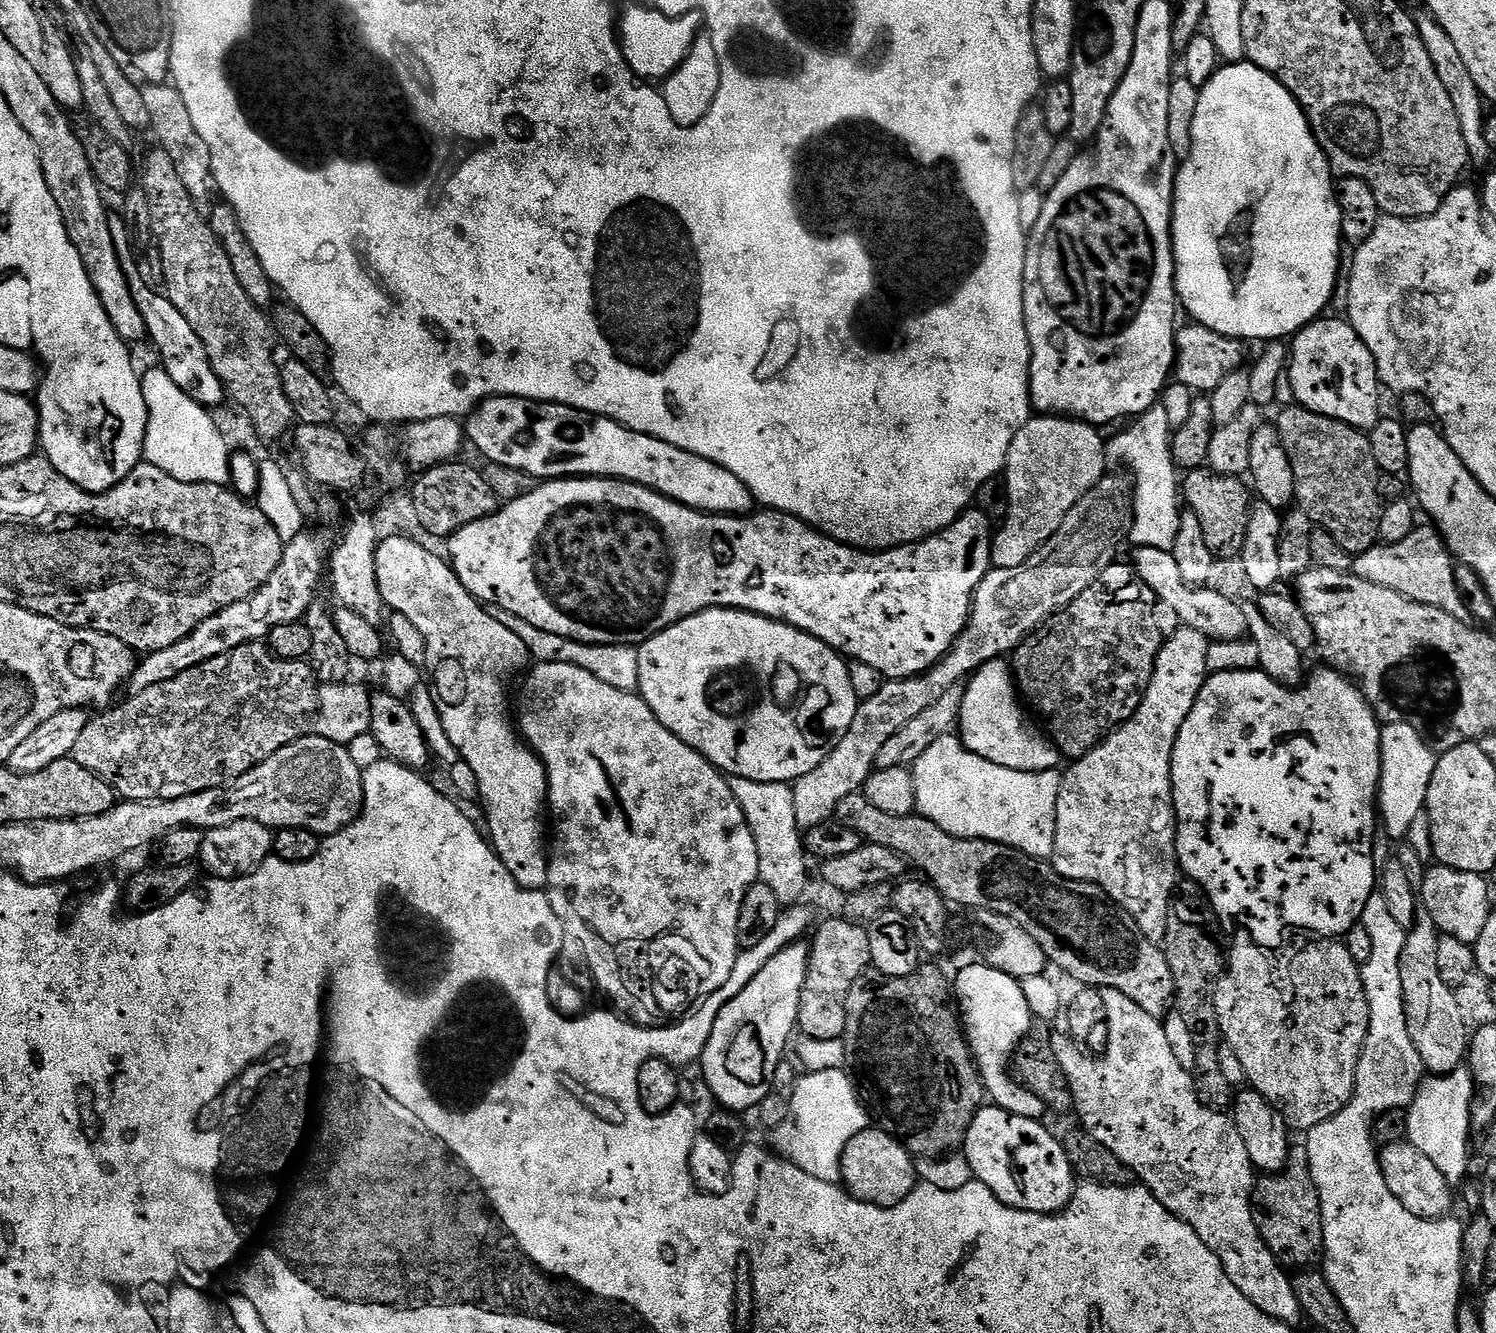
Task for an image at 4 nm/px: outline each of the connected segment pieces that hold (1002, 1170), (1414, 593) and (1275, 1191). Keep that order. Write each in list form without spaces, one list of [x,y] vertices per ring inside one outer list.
[[[995,1106],[981,1107],[976,1113],[974,1122],[970,1122],[970,1130],[964,1139],[963,1156],[972,1167],[973,1177],[996,1195],[1006,1206],[1017,1208],[1020,1212],[1037,1212],[1047,1216],[1062,1211],[1070,1201],[1078,1187],[1070,1162],[1066,1158],[1066,1150],[1059,1139],[1056,1140],[1044,1129],[1039,1120],[1011,1116],[1006,1110]]]
[[[1417,526],[1409,536],[1402,538],[1402,542],[1393,544],[1378,542],[1370,550],[1359,553],[1353,559],[1352,572],[1366,582],[1374,582],[1374,586],[1386,586],[1386,590],[1398,590],[1398,594],[1414,602],[1446,610],[1450,618],[1467,621],[1468,607],[1462,594],[1458,592],[1456,581],[1457,561],[1444,545],[1444,540],[1435,527],[1427,527]]]
[[[1293,1147],[1288,1153],[1286,1166],[1280,1172],[1264,1174],[1255,1181],[1252,1190],[1252,1221],[1258,1226],[1261,1238],[1274,1254],[1274,1258],[1288,1270],[1308,1270],[1321,1263],[1324,1254],[1324,1223],[1320,1192],[1308,1165],[1308,1149]]]

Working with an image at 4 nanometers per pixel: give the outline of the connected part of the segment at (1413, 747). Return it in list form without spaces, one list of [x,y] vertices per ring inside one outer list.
[[[1386,724],[1381,727],[1378,820],[1389,840],[1403,841],[1414,824],[1414,818],[1425,815],[1424,803],[1437,759],[1437,753],[1420,737],[1418,730],[1414,730],[1414,726]]]

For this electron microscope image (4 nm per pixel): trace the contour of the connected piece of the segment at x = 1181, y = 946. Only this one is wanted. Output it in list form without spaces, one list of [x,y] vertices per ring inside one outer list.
[[[1184,882],[1177,887],[1172,904],[1168,908],[1168,925],[1162,941],[1164,957],[1170,966],[1174,982],[1175,1011],[1179,1012],[1182,1022],[1190,1026],[1196,1051],[1196,1093],[1212,1112],[1227,1113],[1232,1107],[1234,1089],[1222,1075],[1222,1065],[1218,1063],[1218,1050],[1222,1043],[1218,1014],[1216,1013],[1216,983],[1226,971],[1226,944],[1220,941],[1220,924],[1207,896],[1200,887]]]

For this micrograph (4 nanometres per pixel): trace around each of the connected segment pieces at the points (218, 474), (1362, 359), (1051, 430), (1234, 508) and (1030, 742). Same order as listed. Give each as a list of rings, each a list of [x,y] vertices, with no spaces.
[[[163,366],[155,367],[145,371],[140,382],[148,407],[143,459],[182,482],[227,485],[231,478],[230,449],[219,426],[212,421],[213,413],[178,390]]]
[[[1317,318],[1305,328],[1301,328],[1290,340],[1290,359],[1286,369],[1291,395],[1295,403],[1311,412],[1322,414],[1326,418],[1334,418],[1338,422],[1346,422],[1361,430],[1371,430],[1382,419],[1380,412],[1380,392],[1382,385],[1380,375],[1376,373],[1374,354],[1358,338],[1354,326],[1347,319],[1324,320]]]
[[[1036,414],[1024,423],[1018,434],[1014,434],[1014,442],[1010,442],[1002,473],[1002,483],[1008,494],[1008,509],[992,537],[993,568],[1021,566],[1030,559],[1057,533],[1070,510],[1074,510],[1074,506],[1078,506],[1078,502],[1106,475],[1109,467],[1105,452],[1106,440],[1100,437],[1100,432],[1097,425],[1088,424],[1084,420]]]
[[[1207,466],[1195,468],[1193,472],[1183,477],[1182,500],[1187,511],[1193,512],[1198,518],[1198,526],[1202,528],[1202,538],[1206,546],[1210,546],[1213,556],[1224,561],[1232,560],[1235,556],[1237,559],[1243,553],[1246,526],[1248,516],[1254,507],[1254,496],[1249,485],[1241,477],[1220,476]]]
[[[1004,658],[986,662],[967,681],[958,735],[971,752],[994,762],[994,766],[1006,766],[1019,772],[1050,772],[1059,769],[1062,763],[1060,751],[1043,731],[1032,736],[1024,721],[1023,707],[1025,705],[1018,695],[1011,663]]]

